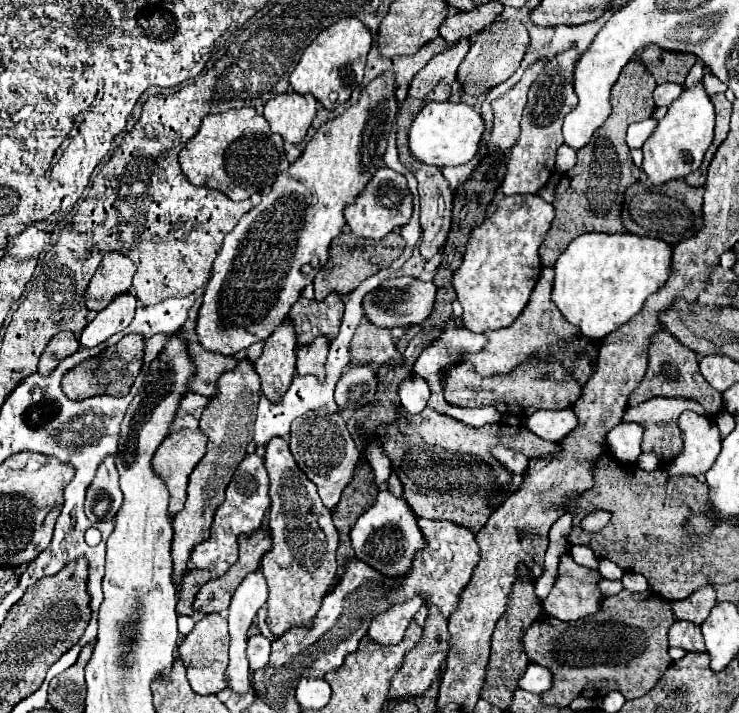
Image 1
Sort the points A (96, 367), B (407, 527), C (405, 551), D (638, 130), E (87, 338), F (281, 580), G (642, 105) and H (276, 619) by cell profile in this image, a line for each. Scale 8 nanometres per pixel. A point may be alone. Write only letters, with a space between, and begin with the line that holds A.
A
B C
D
E
F H
G

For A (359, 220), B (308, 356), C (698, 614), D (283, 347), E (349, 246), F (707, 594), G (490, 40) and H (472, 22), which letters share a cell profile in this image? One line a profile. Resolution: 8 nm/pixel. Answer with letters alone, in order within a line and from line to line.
A
B
C F
D
E
G
H

